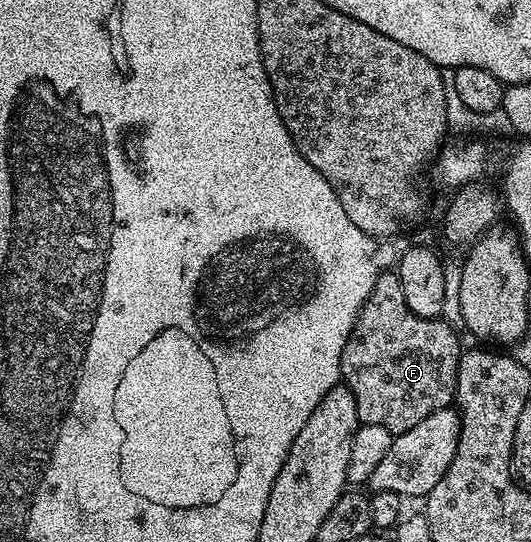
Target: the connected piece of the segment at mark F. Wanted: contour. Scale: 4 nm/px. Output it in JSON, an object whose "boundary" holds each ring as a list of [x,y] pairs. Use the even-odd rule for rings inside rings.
{"boundary":[[[384,271],[355,320],[339,364],[342,384],[353,391],[360,422],[373,427],[385,427],[391,434],[398,435],[409,431],[409,427],[417,427],[425,415],[448,408],[455,400],[461,352],[458,335],[457,329],[447,321],[413,315],[413,311],[409,311],[409,303],[405,303],[405,291],[401,291],[398,272]]]}

